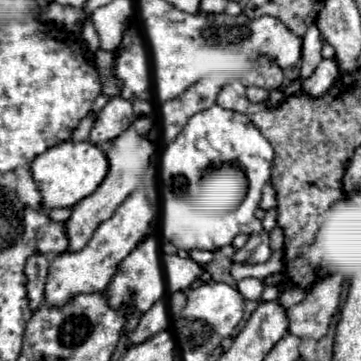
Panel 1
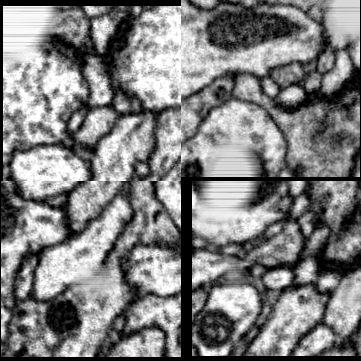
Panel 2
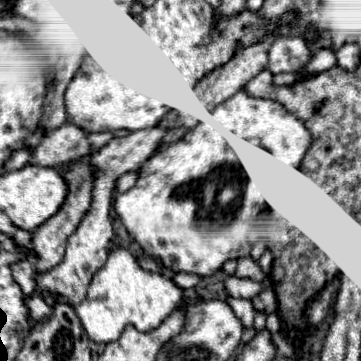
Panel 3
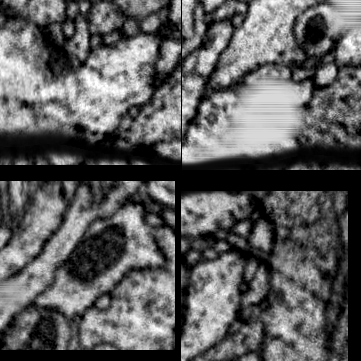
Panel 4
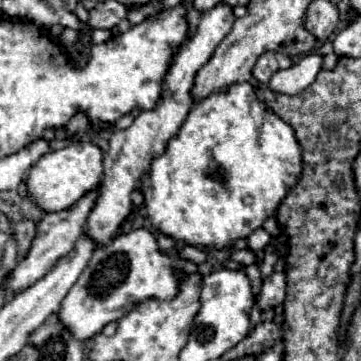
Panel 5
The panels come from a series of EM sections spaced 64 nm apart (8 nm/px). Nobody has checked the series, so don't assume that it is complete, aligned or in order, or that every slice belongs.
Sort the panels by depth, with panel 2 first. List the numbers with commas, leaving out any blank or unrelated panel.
2, 1, 3, 5, 4

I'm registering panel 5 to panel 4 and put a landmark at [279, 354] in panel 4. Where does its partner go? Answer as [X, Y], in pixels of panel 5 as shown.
[292, 358]

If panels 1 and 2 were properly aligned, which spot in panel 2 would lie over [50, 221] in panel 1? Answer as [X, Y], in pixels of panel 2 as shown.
[39, 212]

